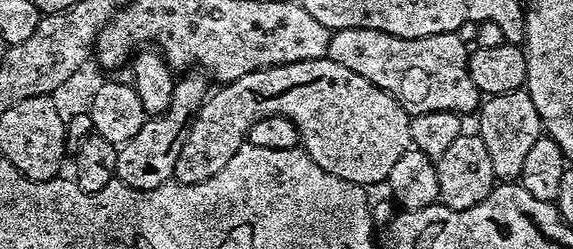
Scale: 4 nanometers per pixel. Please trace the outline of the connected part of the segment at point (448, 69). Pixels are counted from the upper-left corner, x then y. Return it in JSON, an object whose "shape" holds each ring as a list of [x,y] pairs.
{"shape":[[[351,27],[341,32],[336,43],[336,55],[341,66],[347,67],[349,71],[360,77],[371,79],[373,83],[379,83],[385,91],[389,91],[392,98],[398,101],[402,114],[407,120],[440,115],[449,119],[455,128],[470,129],[481,120],[488,96],[472,66],[476,48],[470,42],[469,34],[462,32],[461,35],[460,32],[461,30],[455,29],[431,35],[397,35],[379,27],[372,29]]]}

